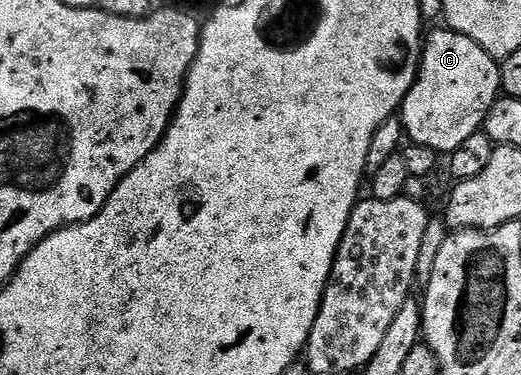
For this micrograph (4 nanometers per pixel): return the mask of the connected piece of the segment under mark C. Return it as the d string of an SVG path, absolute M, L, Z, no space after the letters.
M441 27L425 35L417 82L406 95L400 119L411 143L449 154L485 125L488 110L502 92L502 71L501 63L478 42Z

